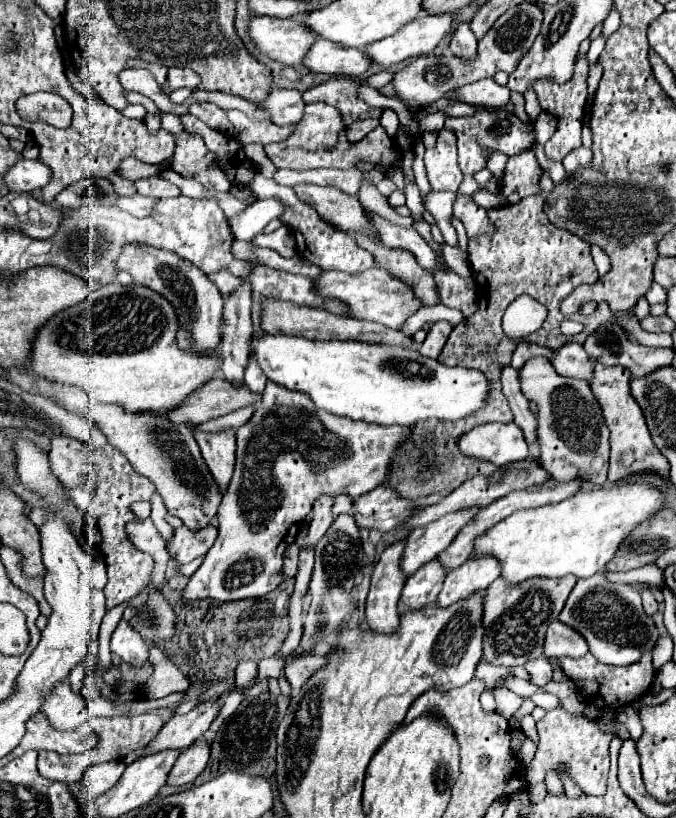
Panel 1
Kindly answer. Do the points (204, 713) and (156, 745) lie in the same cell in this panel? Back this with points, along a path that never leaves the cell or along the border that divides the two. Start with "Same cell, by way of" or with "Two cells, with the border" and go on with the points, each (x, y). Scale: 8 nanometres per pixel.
Same cell, by way of (194, 729)

